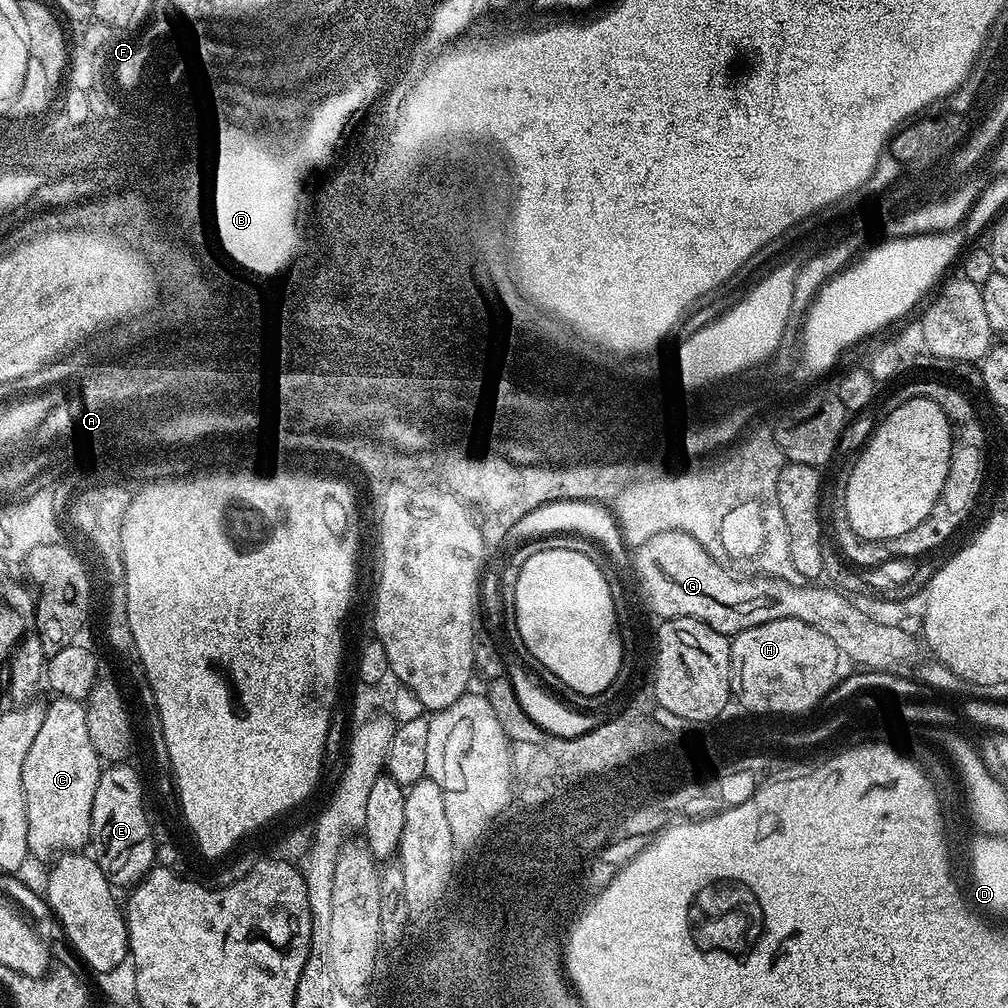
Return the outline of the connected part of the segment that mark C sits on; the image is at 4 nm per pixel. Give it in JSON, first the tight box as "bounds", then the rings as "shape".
{"bounds":[22,696,102,858],"shape":[[[65,696],[53,699],[53,704],[50,703],[44,709],[44,717],[42,718],[42,726],[38,730],[38,734],[34,738],[34,743],[30,746],[30,750],[26,750],[26,758],[24,759],[24,765],[22,766],[22,786],[24,787],[24,797],[26,798],[26,814],[28,815],[28,850],[33,857],[35,856],[49,856],[49,858],[55,857],[57,854],[63,854],[66,852],[75,852],[77,850],[83,849],[85,845],[89,843],[92,834],[92,825],[94,823],[94,813],[96,810],[96,799],[94,798],[94,790],[98,790],[98,778],[100,777],[102,771],[102,761],[100,755],[94,750],[94,746],[90,742],[90,730],[86,730],[86,710],[84,709],[84,704],[78,700],[71,700]]]}

